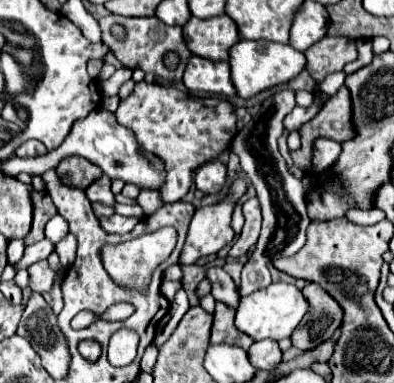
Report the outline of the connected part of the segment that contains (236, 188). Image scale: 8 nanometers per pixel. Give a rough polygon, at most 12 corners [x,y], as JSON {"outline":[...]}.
{"outline":[[245,181],[221,203],[201,207],[189,223],[181,263],[215,255],[233,241],[229,225]]}

